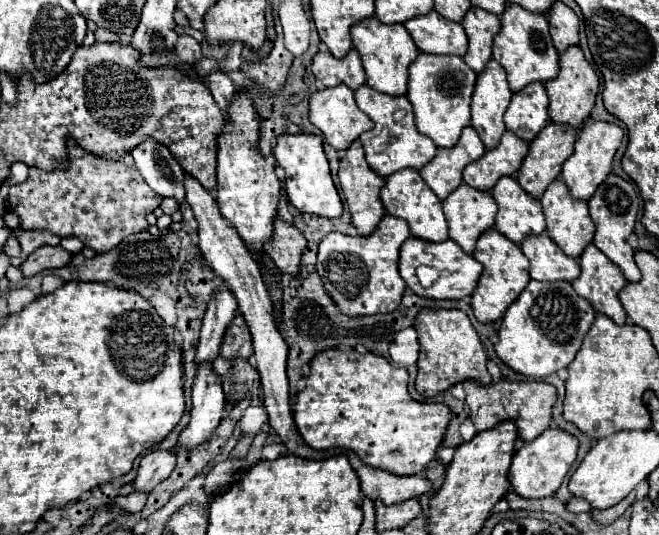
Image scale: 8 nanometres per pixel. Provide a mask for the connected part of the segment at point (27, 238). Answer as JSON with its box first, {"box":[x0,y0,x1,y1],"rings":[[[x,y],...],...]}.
{"box":[11,230,61,268],"rings":[[[13,230],[13,234],[17,236],[19,244],[21,244],[21,256],[17,258],[11,258],[11,266],[19,268],[21,262],[25,262],[25,258],[29,256],[29,252],[33,254],[35,248],[41,248],[41,246],[57,246],[61,242],[61,238],[53,232],[47,232],[47,230]]]}

